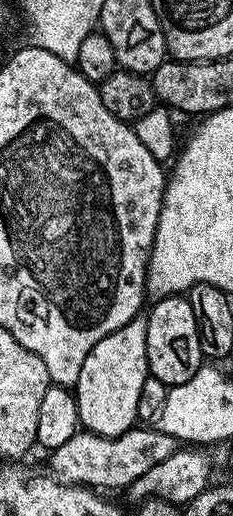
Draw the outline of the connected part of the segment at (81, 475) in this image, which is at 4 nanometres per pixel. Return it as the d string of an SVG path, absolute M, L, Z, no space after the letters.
M134 425L115 437L103 437L93 431L81 429L71 437L71 441L52 448L50 455L53 456L49 459L48 470L62 483L109 492L116 487L127 489L139 477L143 477L147 469L159 465L159 461L167 461L167 457L178 450L179 440L158 431L153 425Z

